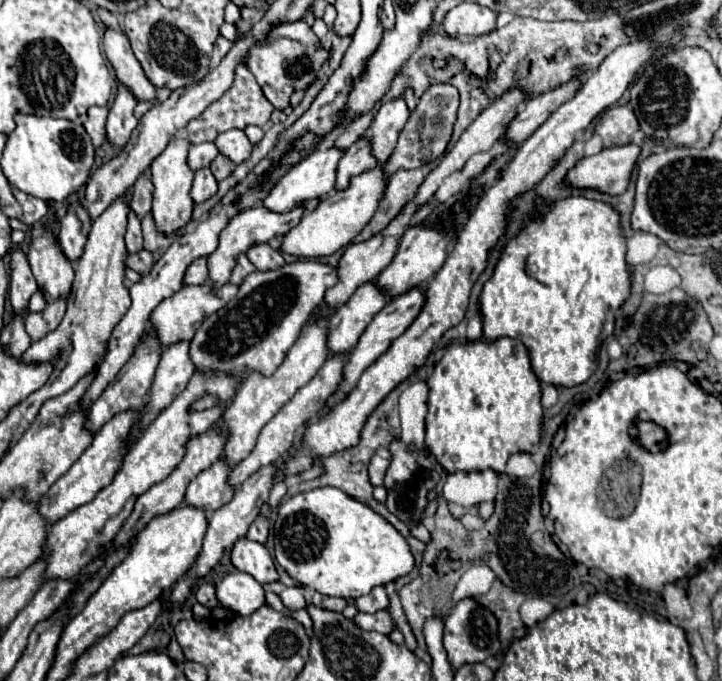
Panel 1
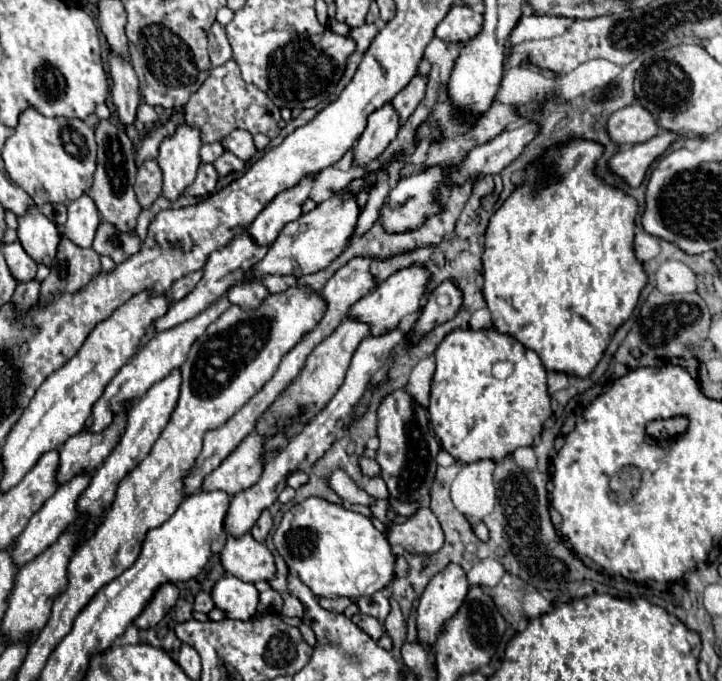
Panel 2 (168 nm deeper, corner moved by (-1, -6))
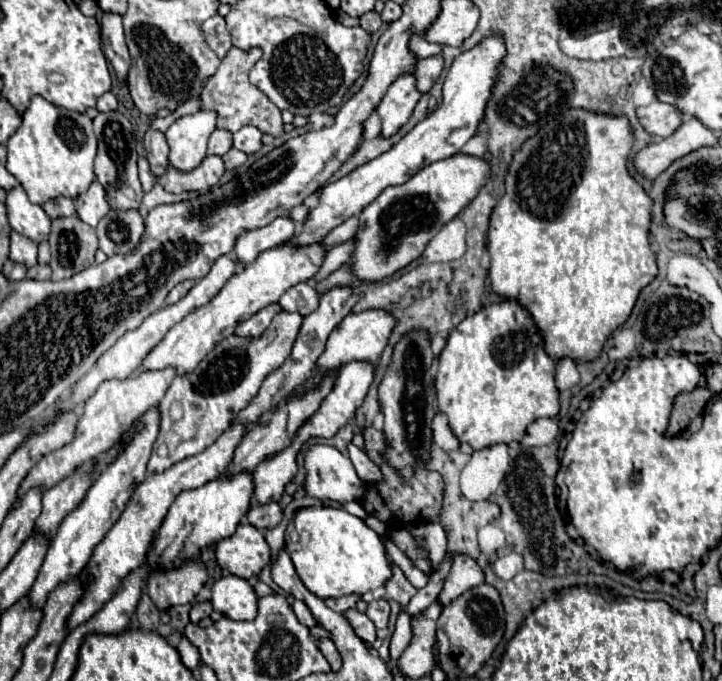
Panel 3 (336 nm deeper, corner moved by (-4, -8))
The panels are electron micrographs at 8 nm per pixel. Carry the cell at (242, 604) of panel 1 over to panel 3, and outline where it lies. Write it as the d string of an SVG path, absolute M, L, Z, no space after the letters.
M224 576L212 586L212 606L230 620L254 620L258 612L258 596L248 580Z

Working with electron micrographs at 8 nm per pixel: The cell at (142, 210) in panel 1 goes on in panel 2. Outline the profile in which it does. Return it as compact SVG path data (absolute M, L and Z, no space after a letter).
M149 158L141 162L139 172L137 172L137 182L135 182L135 192L139 198L139 204L143 208L151 206L157 196L161 194L161 168L155 158Z

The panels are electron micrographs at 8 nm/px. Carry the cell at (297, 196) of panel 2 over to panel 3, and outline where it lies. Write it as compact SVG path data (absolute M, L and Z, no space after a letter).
M288 216L274 218L268 226L244 232L234 246L234 256L240 266L246 266L258 258L264 250L288 242L294 236L294 222Z

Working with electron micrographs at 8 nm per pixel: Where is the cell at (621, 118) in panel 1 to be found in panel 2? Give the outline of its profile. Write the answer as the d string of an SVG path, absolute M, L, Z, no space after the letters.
M633 104L615 112L607 128L609 128L609 136L621 146L647 142L659 132L657 118L641 104Z

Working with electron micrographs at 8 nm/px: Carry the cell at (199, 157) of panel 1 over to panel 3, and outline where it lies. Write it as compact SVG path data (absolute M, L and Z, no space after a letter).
M214 130L208 142L208 154L224 156L232 148L232 134L226 130Z

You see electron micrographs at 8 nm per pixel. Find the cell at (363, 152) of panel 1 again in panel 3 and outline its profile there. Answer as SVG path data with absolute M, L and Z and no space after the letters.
M404 74L396 82L388 86L386 96L378 104L376 112L382 120L382 136L390 138L394 136L412 116L412 110L416 102L420 100L420 92L414 86L414 74Z

